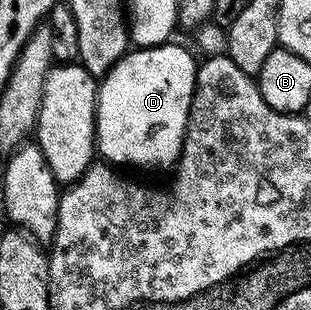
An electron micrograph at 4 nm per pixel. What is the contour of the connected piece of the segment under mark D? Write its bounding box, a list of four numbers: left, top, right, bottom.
[96,43,198,169]

